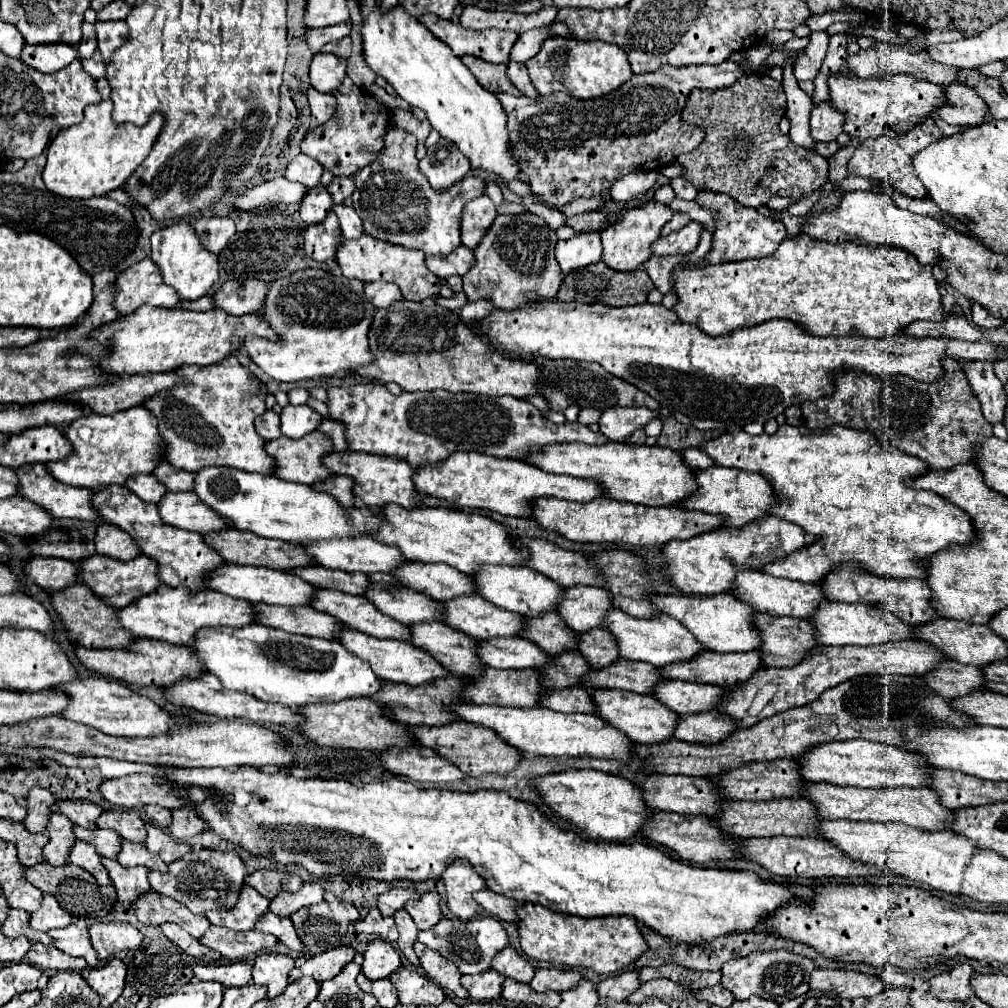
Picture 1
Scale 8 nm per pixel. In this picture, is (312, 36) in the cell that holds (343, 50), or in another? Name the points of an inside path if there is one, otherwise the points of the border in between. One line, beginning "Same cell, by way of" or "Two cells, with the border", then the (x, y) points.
Two cells, with the border (321, 51), (321, 49), (327, 43), (342, 40), (342, 38), (345, 38), (346, 36), (350, 35)

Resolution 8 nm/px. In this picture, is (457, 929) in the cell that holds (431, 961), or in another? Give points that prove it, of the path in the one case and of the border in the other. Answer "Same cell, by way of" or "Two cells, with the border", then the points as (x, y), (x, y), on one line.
Two cells, with the border (417, 941), (439, 952), (446, 960), (454, 962), (456, 968), (463, 975)

